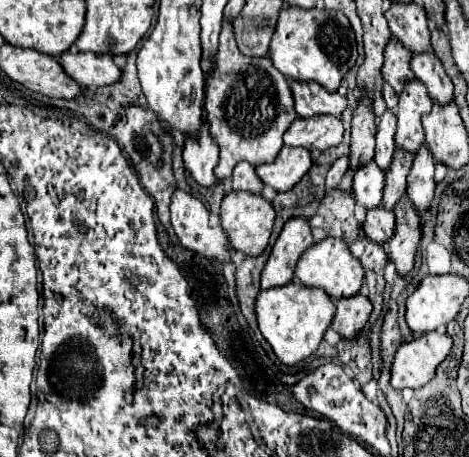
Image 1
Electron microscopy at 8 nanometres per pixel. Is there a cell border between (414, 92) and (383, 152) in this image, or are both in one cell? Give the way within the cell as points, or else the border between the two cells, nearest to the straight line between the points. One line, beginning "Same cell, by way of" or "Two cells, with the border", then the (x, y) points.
Two cells, with the border (396, 114), (396, 148)

